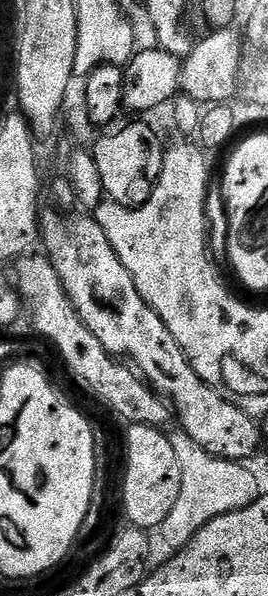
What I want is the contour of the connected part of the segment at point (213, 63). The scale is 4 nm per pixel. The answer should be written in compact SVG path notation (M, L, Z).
M223 28L223 29L218 29L213 32L215 35L210 35L206 39L200 40L193 46L192 51L190 52L189 55L181 62L179 63L179 60L177 58L171 58L170 54L168 54L166 51L161 50L161 49L154 49L154 51L142 51L139 50L137 54L135 54L132 62L125 68L125 83L123 85L123 99L122 99L122 106L125 108L126 111L150 111L153 109L154 106L157 105L157 103L162 103L167 99L167 101L173 100L176 95L176 91L174 91L174 82L177 81L180 86L182 86L181 92L193 100L195 100L197 103L201 105L217 105L220 103L225 103L225 102L231 102L232 100L235 100L238 96L237 93L240 89L240 85L242 83L242 43L244 47L244 41L243 38L241 37L241 34L239 35L234 32L233 28Z

